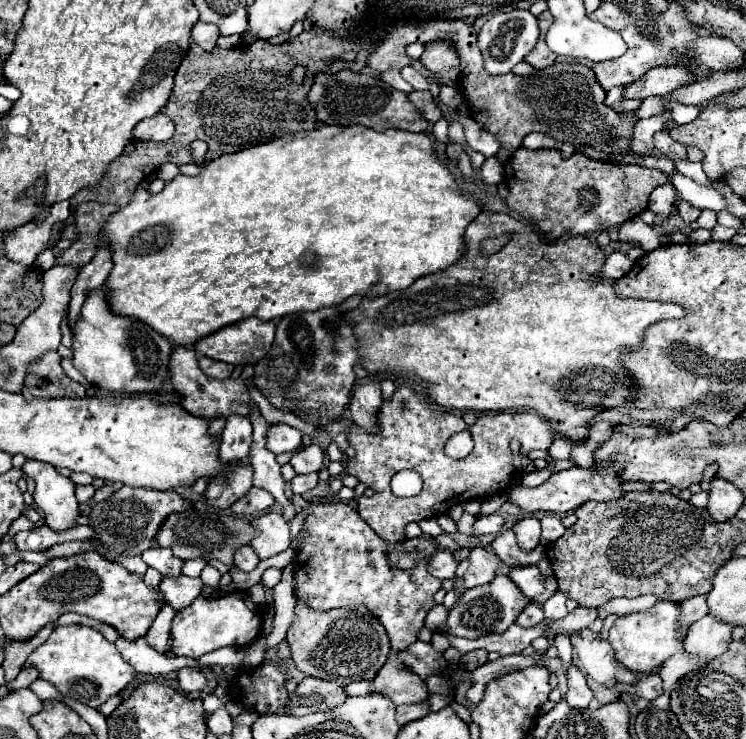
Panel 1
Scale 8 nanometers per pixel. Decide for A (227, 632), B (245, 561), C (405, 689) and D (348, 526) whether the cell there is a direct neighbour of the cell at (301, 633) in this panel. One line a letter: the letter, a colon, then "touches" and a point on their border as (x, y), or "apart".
A: apart
B: apart
C: touches (380, 667)
D: touches (356, 605)

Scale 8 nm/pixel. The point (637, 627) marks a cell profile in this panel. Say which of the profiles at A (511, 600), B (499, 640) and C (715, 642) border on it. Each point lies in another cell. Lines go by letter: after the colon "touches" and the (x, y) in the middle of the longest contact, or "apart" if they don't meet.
A: apart
B: apart
C: touches (683, 642)

